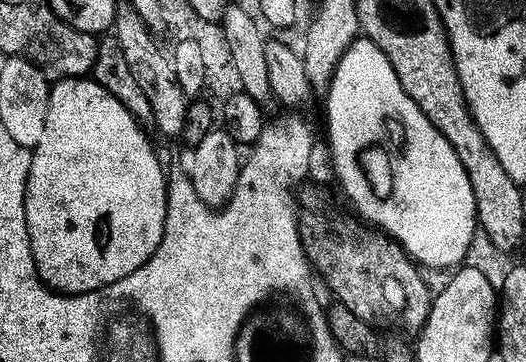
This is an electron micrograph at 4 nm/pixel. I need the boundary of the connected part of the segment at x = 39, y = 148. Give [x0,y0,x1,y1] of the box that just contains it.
[25,77,167,295]

